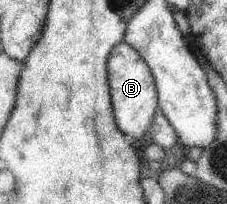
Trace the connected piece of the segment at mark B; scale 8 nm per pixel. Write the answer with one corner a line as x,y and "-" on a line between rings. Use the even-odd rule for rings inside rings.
123,40
113,47
106,64
110,102
117,127
125,136
141,139
150,131
153,118
159,111
155,78
141,55

